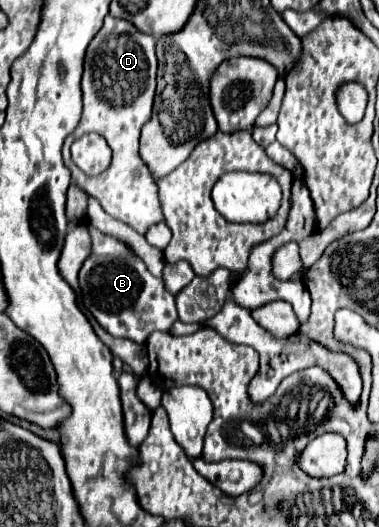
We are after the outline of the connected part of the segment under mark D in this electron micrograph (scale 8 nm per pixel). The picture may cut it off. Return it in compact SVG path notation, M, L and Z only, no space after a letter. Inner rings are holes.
M106 17L102 29L90 41L84 59L82 75L82 93L84 93L84 111L78 127L66 137L62 155L64 165L72 171L72 181L80 185L86 193L94 195L104 211L118 221L130 225L140 235L148 231L154 223L160 221L160 203L158 187L152 177L152 171L138 155L140 129L152 115L156 89L156 55L154 55L154 37L140 33L130 21ZM96 131L102 135L112 149L112 163L108 171L88 177L82 173L70 159L70 145L84 133Z

